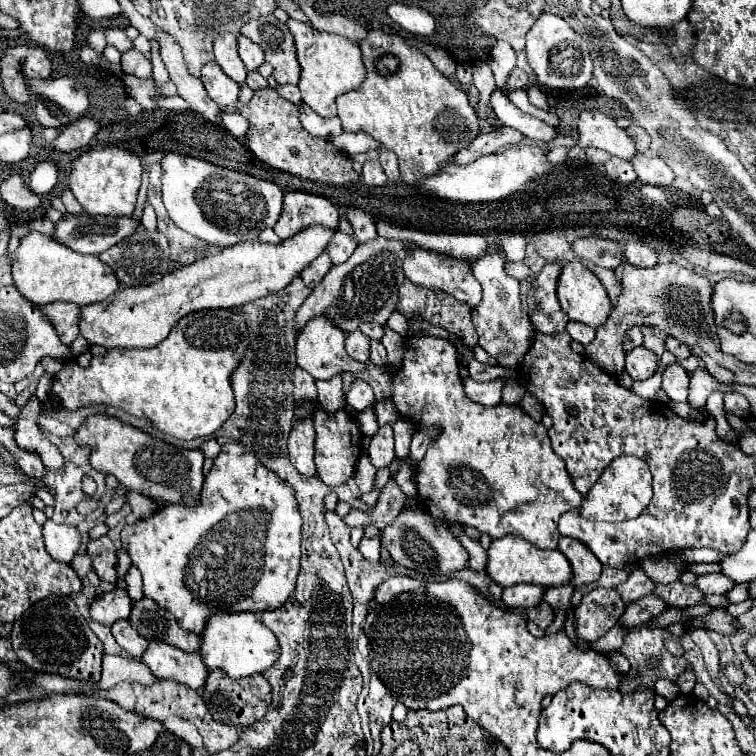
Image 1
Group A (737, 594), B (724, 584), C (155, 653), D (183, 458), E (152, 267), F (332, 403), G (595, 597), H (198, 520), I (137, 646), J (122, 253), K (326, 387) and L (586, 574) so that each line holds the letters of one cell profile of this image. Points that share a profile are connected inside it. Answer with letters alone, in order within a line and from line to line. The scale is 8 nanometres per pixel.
A
B
C
D
E J
F K
G
H
I
L

